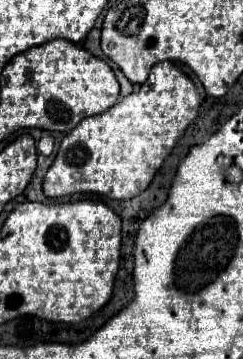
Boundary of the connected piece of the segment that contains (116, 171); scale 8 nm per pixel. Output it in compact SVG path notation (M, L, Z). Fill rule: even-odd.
M168 60L154 64L138 92L118 100L102 114L88 116L62 140L56 160L44 176L44 194L60 198L76 192L94 192L114 200L142 194L178 138L194 122L198 110L200 96L194 82Z

